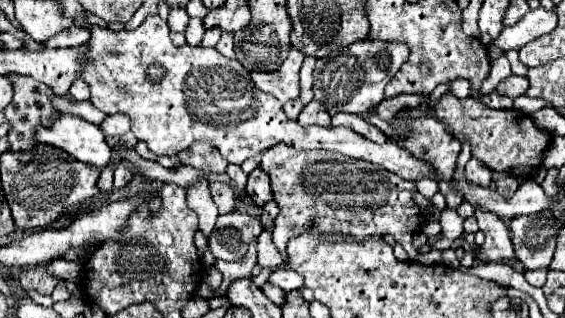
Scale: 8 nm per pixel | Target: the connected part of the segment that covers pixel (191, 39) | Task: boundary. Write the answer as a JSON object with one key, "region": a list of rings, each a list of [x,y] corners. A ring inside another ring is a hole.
{"region":[[[190,18],[188,30],[186,30],[186,42],[190,46],[200,46],[204,32],[206,32],[206,26],[204,26],[202,18]]]}

